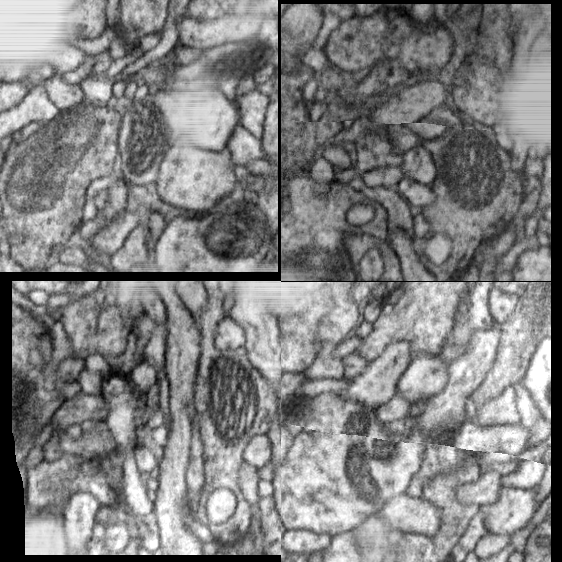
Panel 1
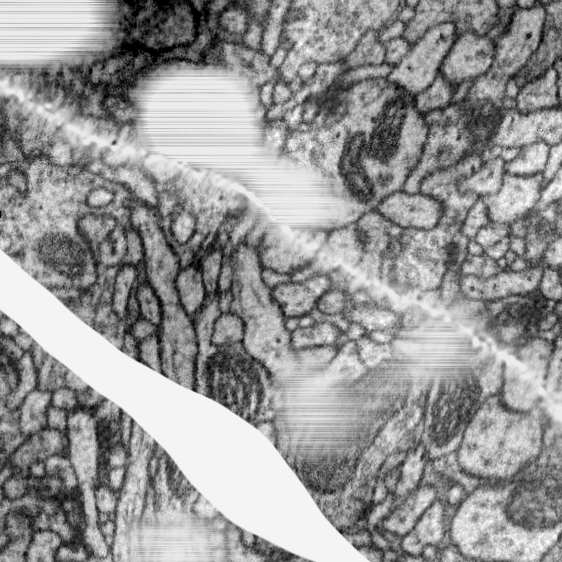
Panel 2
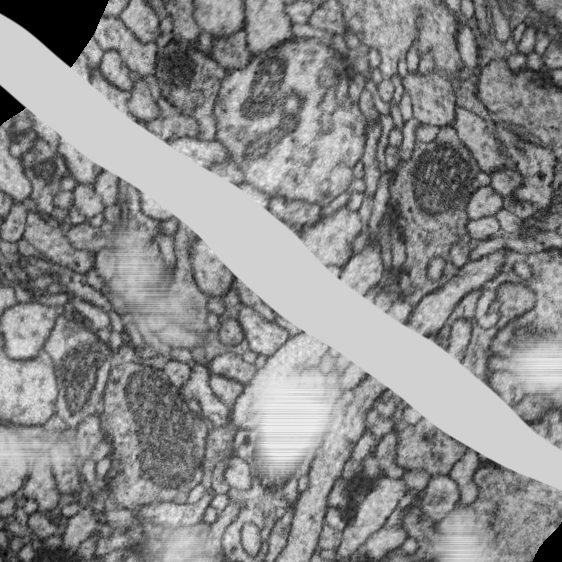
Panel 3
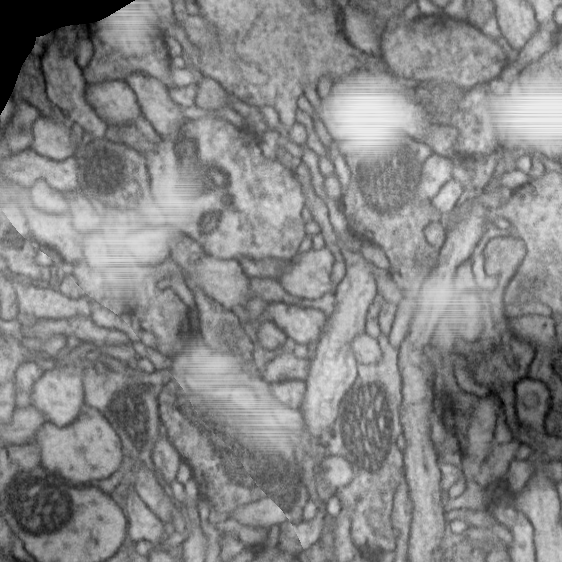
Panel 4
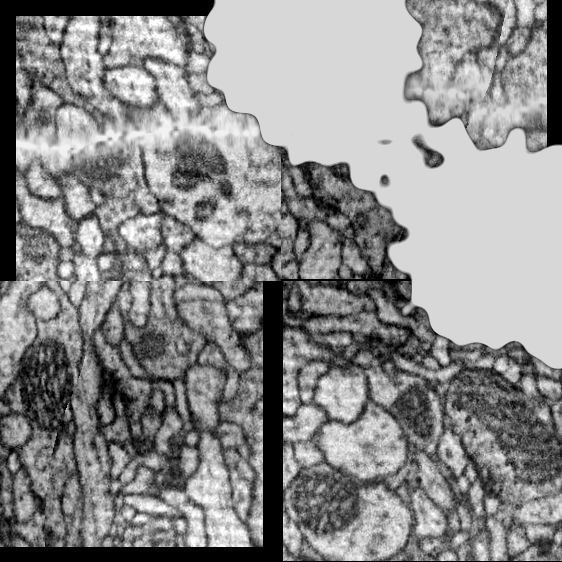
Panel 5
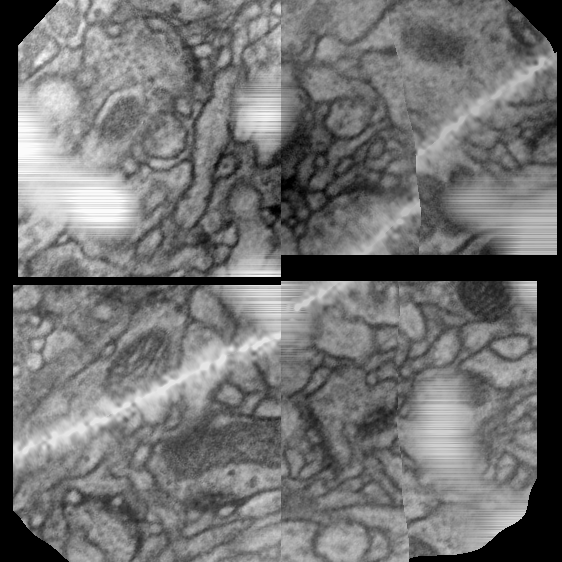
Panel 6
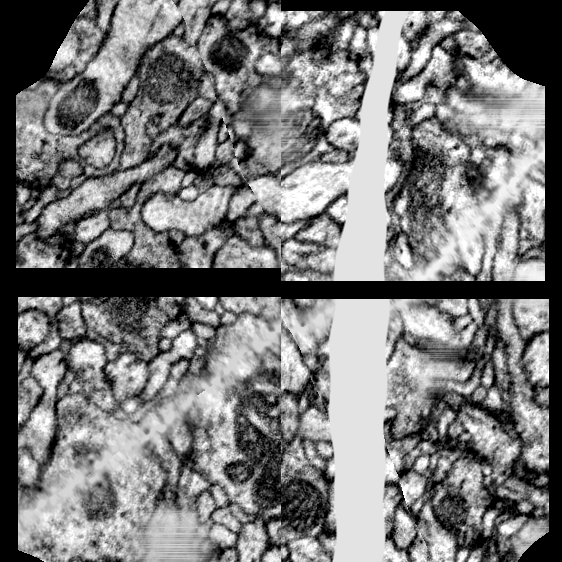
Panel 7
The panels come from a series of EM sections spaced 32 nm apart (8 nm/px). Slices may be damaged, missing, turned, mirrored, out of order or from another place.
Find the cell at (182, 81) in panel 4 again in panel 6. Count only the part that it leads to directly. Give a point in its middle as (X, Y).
(521, 148)

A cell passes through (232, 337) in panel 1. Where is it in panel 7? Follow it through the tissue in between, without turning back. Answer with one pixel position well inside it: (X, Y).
(271, 197)

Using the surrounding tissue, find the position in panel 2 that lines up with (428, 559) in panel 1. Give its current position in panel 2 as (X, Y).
(429, 249)

